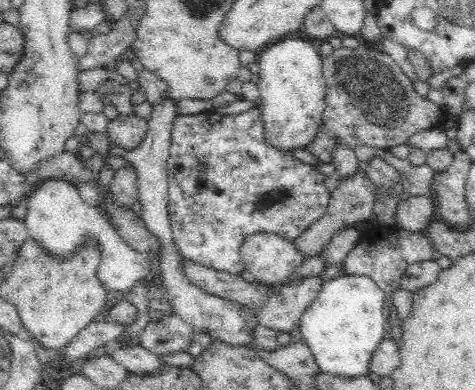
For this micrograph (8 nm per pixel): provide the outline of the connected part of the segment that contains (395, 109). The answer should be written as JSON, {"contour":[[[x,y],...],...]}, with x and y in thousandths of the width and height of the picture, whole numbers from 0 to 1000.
{"contour":[[[766,108],[745,126],[703,126],[678,151],[678,179],[686,238],[678,318],[642,385],[682,421],[701,415],[707,359],[741,382],[775,374],[819,385],[857,369],[876,338],[922,326],[926,300],[939,290],[935,272],[876,238],[863,200],[817,136]]]}

